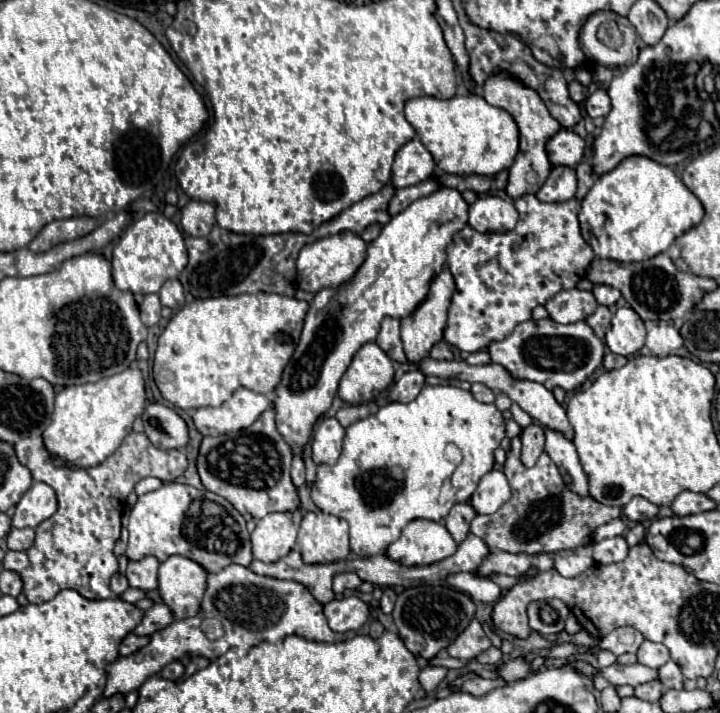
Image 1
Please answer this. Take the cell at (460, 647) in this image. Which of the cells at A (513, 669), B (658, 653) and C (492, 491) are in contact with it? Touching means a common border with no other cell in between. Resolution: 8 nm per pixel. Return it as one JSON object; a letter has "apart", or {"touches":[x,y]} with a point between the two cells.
{"A":"apart","B":"apart","C":"apart"}

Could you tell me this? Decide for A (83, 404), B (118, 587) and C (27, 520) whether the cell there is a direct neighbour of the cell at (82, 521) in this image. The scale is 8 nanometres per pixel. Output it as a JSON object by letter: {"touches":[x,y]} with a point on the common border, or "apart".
{"A":{"touches":[81,468]},"B":{"touches":[109,584]},"C":{"touches":[55,496]}}

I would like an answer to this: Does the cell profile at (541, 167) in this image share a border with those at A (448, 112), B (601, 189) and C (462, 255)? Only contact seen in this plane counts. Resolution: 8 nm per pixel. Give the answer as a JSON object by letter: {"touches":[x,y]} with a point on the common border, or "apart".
{"A":{"touches":[511,118]},"B":"apart","C":{"touches":[523,195]}}

